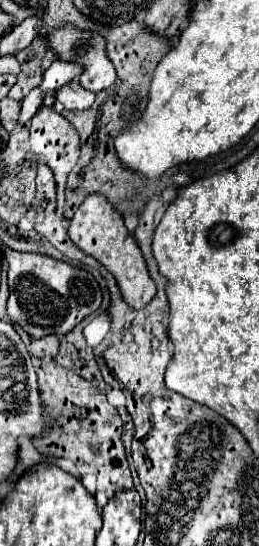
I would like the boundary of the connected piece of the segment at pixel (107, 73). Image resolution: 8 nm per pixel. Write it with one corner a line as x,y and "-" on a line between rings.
65,24
59,30
53,30
51,36
45,36
47,46
55,48
57,52
57,60
71,60
83,66
83,72
79,76
79,84
91,92
99,92
103,88
109,88
115,82
115,66
113,62
107,58
107,42
101,34
93,34
93,32
83,32
81,28
77,28
75,24

